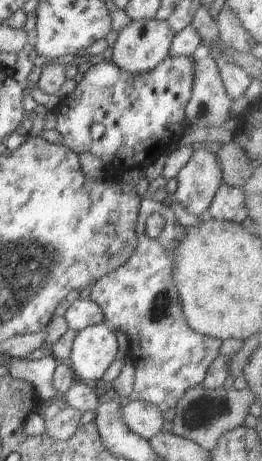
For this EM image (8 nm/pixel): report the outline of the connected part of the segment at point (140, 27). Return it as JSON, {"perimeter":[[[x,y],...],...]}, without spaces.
{"perimeter":[[[132,21],[118,33],[112,62],[131,75],[149,72],[169,58],[174,36],[166,21]]]}

